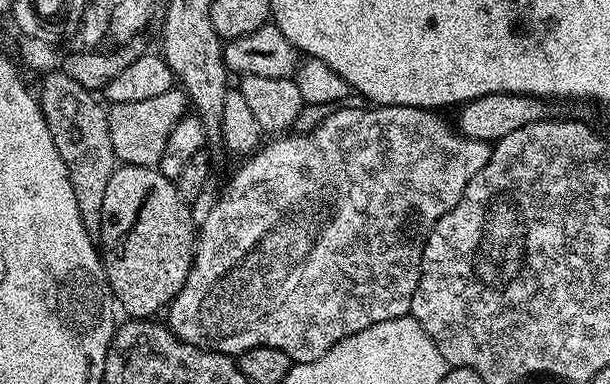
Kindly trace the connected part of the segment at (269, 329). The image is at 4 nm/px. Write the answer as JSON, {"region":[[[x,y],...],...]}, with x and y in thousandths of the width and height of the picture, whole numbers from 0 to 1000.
{"region":[[[559,273],[546,289],[521,331],[513,331],[508,341],[500,341],[495,352],[480,352],[482,346],[467,346],[459,357],[448,357],[441,375],[423,380],[413,404],[400,417],[402,424],[382,458],[375,466],[375,490],[364,503],[356,518],[356,531],[344,544],[336,560],[336,573],[328,573],[326,609],[320,622],[320,661],[316,669],[316,698],[307,711],[307,732],[300,742],[300,753],[293,753],[293,763],[284,786],[274,802],[274,849],[279,862],[285,862],[293,880],[307,888],[321,904],[331,904],[341,914],[357,914],[367,924],[380,924],[384,930],[398,914],[410,914],[420,904],[449,904],[451,909],[464,909],[464,919],[470,919],[480,932],[482,945],[508,945],[523,930],[530,930],[530,919],[536,919],[556,888],[562,888],[569,878],[575,878],[582,867],[589,867],[595,857],[602,857],[608,846],[621,846],[621,836],[641,836],[652,831],[662,820],[670,820],[674,805],[674,773],[684,750],[687,732],[687,711],[690,708],[690,672],[693,669],[693,648],[700,617],[707,607],[710,589],[720,576],[720,565],[726,565],[726,555],[733,555],[749,531],[752,513],[759,513],[759,492],[766,492],[766,482],[772,471],[772,461],[779,461],[779,451],[785,451],[785,440],[792,440],[792,430],[798,430],[803,375],[792,367],[782,367],[772,357],[756,349],[741,318],[736,320],[728,310],[728,297],[718,294],[715,286],[700,279],[626,279],[623,273],[592,273],[598,279],[566,279],[572,273]]]}

